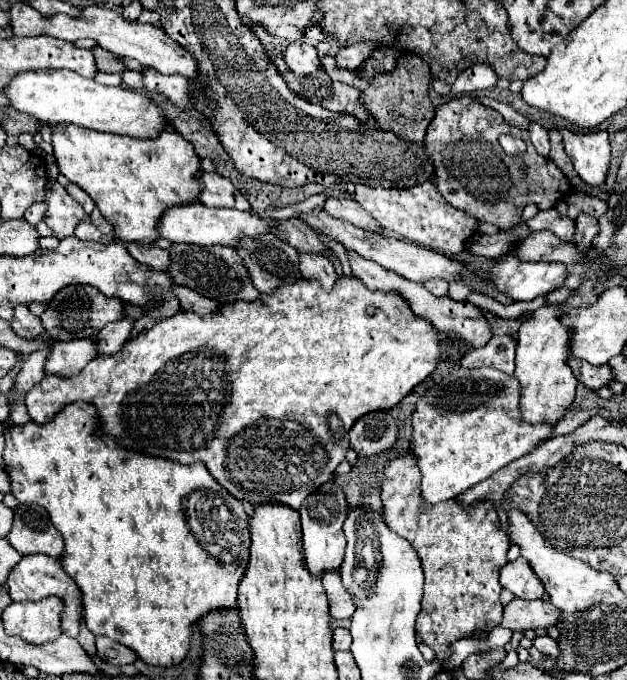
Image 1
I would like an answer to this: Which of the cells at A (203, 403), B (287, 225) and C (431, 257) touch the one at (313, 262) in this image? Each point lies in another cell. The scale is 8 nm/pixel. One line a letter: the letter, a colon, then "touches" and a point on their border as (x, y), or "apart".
A: touches (320, 284)
B: touches (311, 252)
C: apart

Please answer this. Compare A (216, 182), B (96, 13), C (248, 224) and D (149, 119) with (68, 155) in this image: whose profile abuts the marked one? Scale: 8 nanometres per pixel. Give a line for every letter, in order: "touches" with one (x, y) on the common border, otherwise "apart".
A: touches (200, 183)
B: apart
C: touches (168, 208)
D: touches (109, 132)

